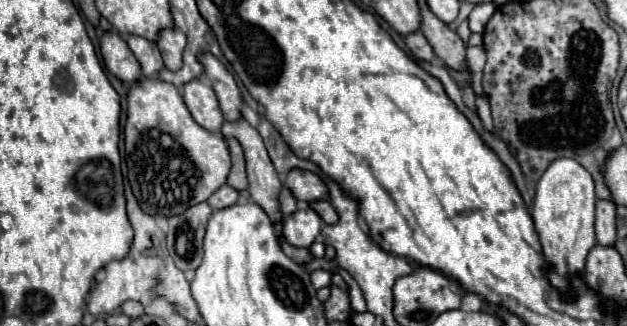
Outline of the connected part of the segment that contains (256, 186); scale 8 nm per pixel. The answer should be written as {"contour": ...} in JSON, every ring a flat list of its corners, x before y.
{"contour":[[239,119,235,123,223,123,221,131,225,139,235,138,245,149,251,199,269,215,271,223,283,221,279,207,279,191,283,189,283,183,271,165,257,129,253,129,245,119]]}

